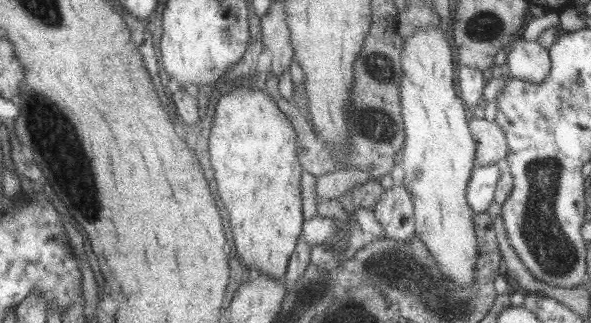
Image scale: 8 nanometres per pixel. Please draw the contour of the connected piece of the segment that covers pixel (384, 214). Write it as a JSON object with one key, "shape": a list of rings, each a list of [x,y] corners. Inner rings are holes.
{"shape":[[[404,185],[385,189],[371,211],[386,236],[404,241],[415,235],[413,203]]]}

